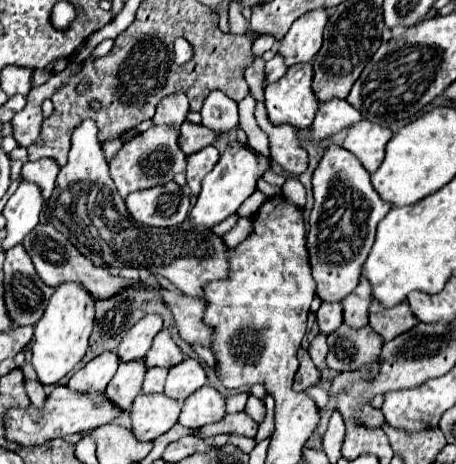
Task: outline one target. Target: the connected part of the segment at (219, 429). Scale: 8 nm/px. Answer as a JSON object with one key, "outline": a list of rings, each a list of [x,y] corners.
{"outline":[[[235,413],[235,415],[225,415],[219,423],[201,427],[201,439],[215,437],[219,433],[237,433],[245,437],[255,437],[257,435],[257,423],[247,415],[247,413]]]}

